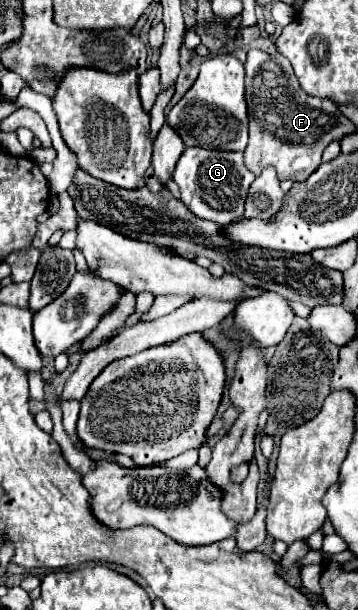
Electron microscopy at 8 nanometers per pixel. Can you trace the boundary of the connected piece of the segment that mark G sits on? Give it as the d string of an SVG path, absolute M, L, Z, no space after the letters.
M190 146L190 148L184 148L172 178L180 186L182 202L196 216L226 226L232 220L242 218L244 200L256 176L246 168L242 152L218 152L218 150Z

